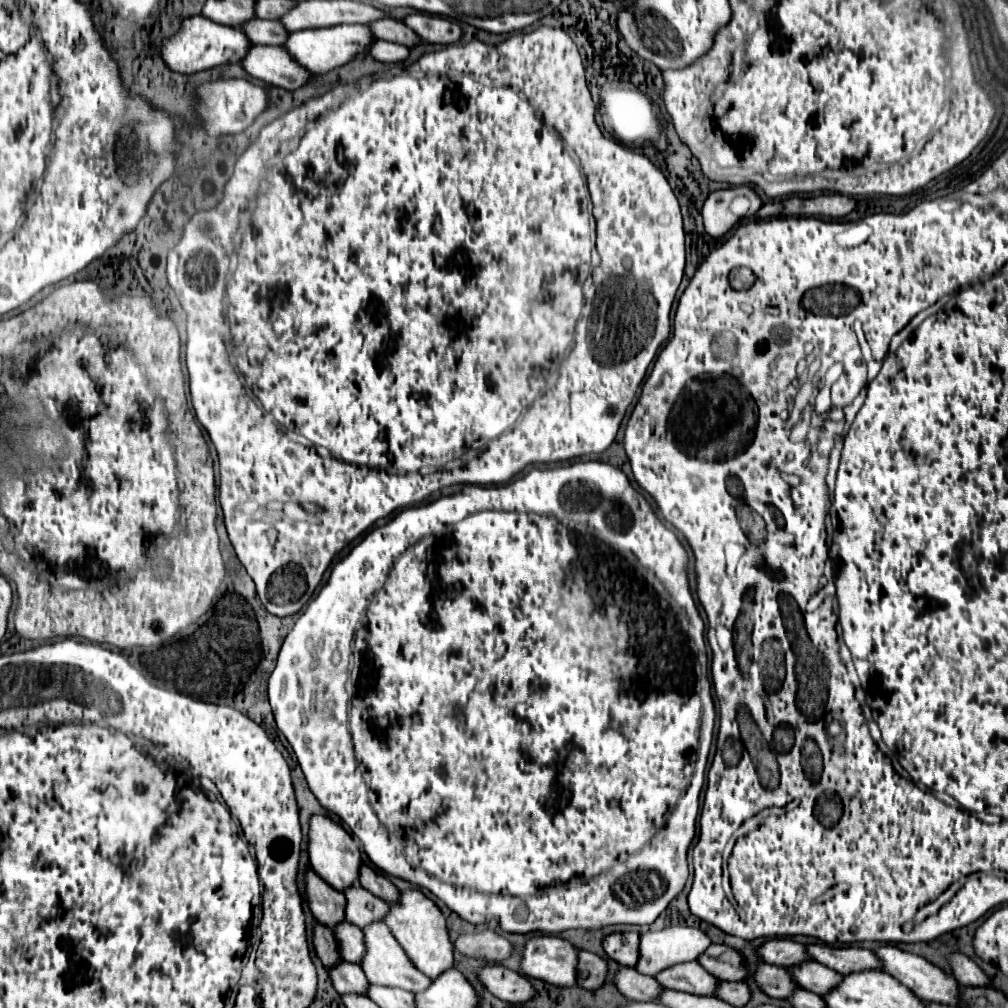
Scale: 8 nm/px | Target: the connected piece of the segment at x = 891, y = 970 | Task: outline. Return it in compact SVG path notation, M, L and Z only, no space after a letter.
M880 946L874 950L876 958L882 964L882 970L890 976L894 976L898 982L902 982L908 990L912 990L916 996L920 996L920 1000L924 1002L942 1002L942 1004L954 1004L960 1006L960 998L958 998L958 982L954 980L954 976L944 974L938 966L930 964L928 960L924 960L922 956L904 952L896 946Z

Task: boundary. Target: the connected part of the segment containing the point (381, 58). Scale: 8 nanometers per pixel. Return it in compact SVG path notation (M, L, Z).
M374 40L370 44L368 54L378 62L402 62L408 58L410 50L402 44L394 44L394 42L386 42L386 40Z

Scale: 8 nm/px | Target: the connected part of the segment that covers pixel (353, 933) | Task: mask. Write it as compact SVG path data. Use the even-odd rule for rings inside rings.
M342 920L332 928L336 942L338 942L338 950L342 954L344 960L348 962L360 962L360 952L364 952L364 942L362 942L362 932L358 926Z

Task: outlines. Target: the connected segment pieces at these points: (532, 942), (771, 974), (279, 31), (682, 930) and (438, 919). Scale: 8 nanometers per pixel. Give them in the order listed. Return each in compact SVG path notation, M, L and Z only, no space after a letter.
M532 936L520 956L522 974L554 986L576 984L576 948L556 936Z
M764 962L756 966L754 982L758 984L758 988L764 994L768 994L772 998L784 998L784 996L788 996L790 988L796 986L796 984L792 984L792 978L788 976L786 968L764 964Z
M252 18L248 22L244 22L242 32L248 36L250 44L264 44L264 46L282 46L284 44L284 36L288 36L288 32L284 28L280 28L278 20L260 20L260 18Z
M668 926L658 932L640 934L640 956L636 970L646 976L700 956L710 946L710 938L700 928Z
M400 890L400 898L398 902L390 904L384 916L384 924L390 928L392 936L398 940L410 962L428 978L452 966L454 956L452 956L452 942L446 930L446 920L438 910L438 906L430 898L426 898L420 890Z

